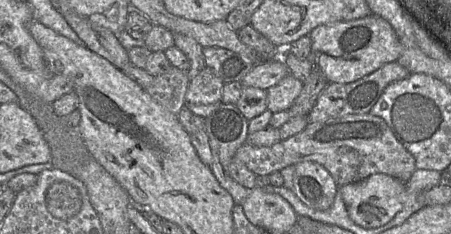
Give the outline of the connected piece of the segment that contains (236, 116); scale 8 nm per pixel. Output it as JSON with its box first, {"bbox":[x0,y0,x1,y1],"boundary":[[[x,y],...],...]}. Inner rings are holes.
{"bbox":[205,104,249,205],"boundary":[[[221,104],[205,117],[205,132],[212,154],[210,169],[220,186],[232,196],[236,205],[242,205],[249,189],[231,178],[229,164],[239,147],[247,142],[247,129],[248,120],[236,105]]]}

